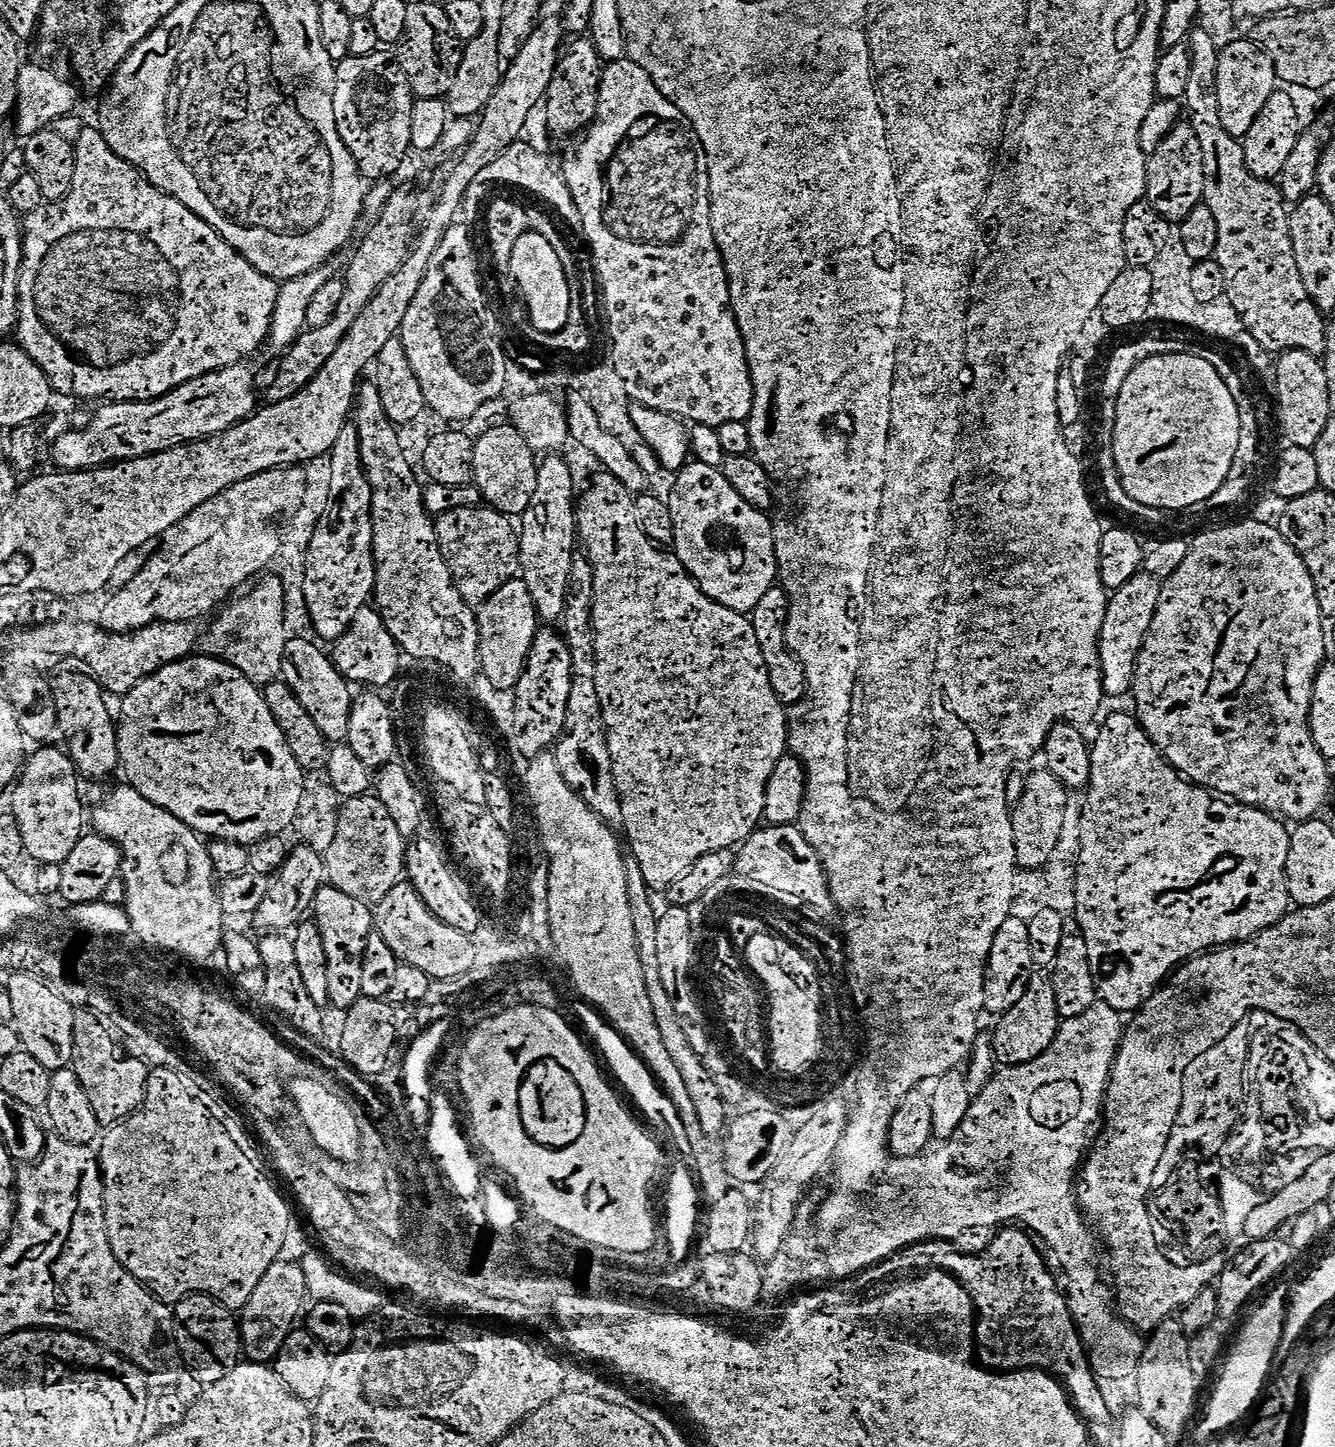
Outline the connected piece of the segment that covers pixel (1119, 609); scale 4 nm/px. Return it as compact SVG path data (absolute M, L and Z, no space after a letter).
M1141 571L1126 586L1111 593L1106 618L1100 635L1100 665L1104 675L1104 691L1109 697L1124 696L1132 688L1132 675L1136 672L1136 659L1145 647L1148 631L1160 601L1161 581Z

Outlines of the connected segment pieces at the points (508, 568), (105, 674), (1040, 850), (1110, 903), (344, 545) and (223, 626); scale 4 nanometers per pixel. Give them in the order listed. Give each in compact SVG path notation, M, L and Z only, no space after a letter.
M491 506L483 507L456 508L435 521L444 559L452 568L462 598L473 606L482 606L503 584L517 579L520 568L520 536L512 525L513 517Z
M187 620L155 622L125 635L116 635L93 627L81 634L80 641L76 644L76 656L85 664L83 667L92 679L100 683L105 693L112 695L113 692L117 698L123 698L130 690L134 690L134 686L138 686L138 682L193 655L197 651L196 639L200 636L195 626L195 623Z
M1042 770L1027 777L1025 792L1020 803L1012 812L1012 829L1016 839L1016 862L1021 869L1027 864L1039 864L1042 869L1055 857L1060 848L1060 839L1064 836L1064 827L1068 824L1069 789L1049 770Z
M1116 712L1105 722L1104 729L1096 740L1096 746L1094 742L1091 785L1087 789L1086 796L1088 796L1088 829L1080 840L1078 862L1076 861L1074 866L1076 902L1073 913L1082 934L1080 938L1090 962L1091 972L1097 980L1099 999L1111 1006L1115 1012L1127 1014L1135 1008L1142 1007L1176 967L1177 971L1185 962L1201 954L1250 940L1268 928L1275 928L1285 916L1289 915L1288 855L1292 837L1289 829L1284 829L1285 821L1271 812L1265 812L1262 808L1229 802L1181 776L1164 759L1135 715L1127 716L1124 712Z
M352 450L347 458L345 456L342 466L342 475L339 475L330 495L328 512L321 519L316 540L310 548L308 560L310 560L310 572L308 584L303 587L304 598L307 604L309 623L316 630L321 641L328 641L334 644L347 635L351 627L354 626L358 614L364 607L369 605L373 599L376 589L376 523L372 515L373 510L373 490L367 477L364 457Z
M270 576L252 594L225 607L226 616L220 617L214 626L215 648L229 663L239 668L257 685L267 686L277 679L283 671L283 660L286 644L284 642L283 621L280 621L282 610L281 578Z

